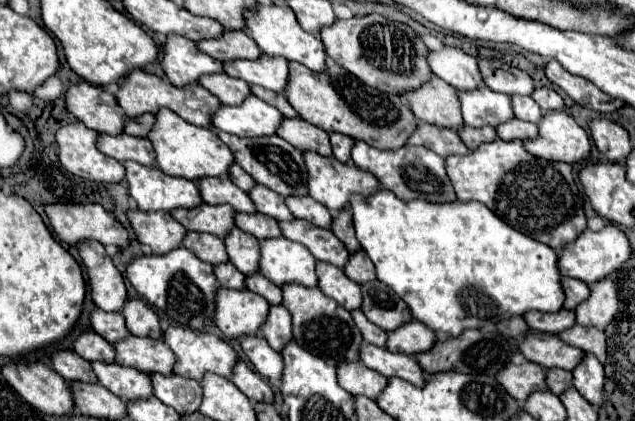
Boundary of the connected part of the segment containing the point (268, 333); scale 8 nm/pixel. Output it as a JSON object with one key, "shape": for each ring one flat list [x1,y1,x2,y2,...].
{"shape":[[271,306,267,322,261,330,261,334,265,336,265,340,269,342,269,346,277,352,283,350,283,346,293,340,291,334,291,314,287,314,287,310,283,306]]}

